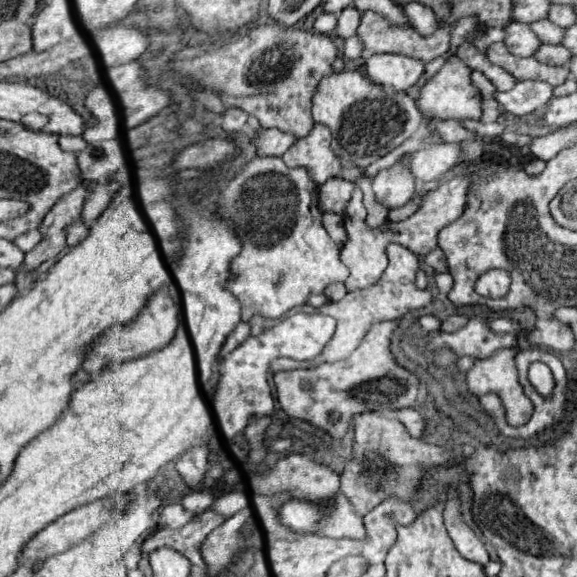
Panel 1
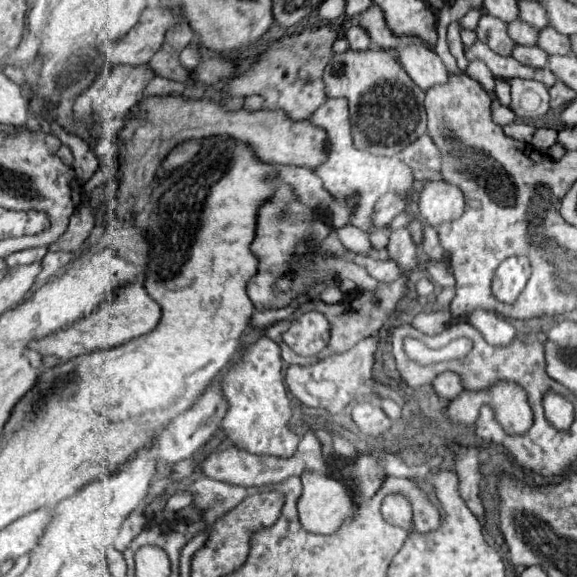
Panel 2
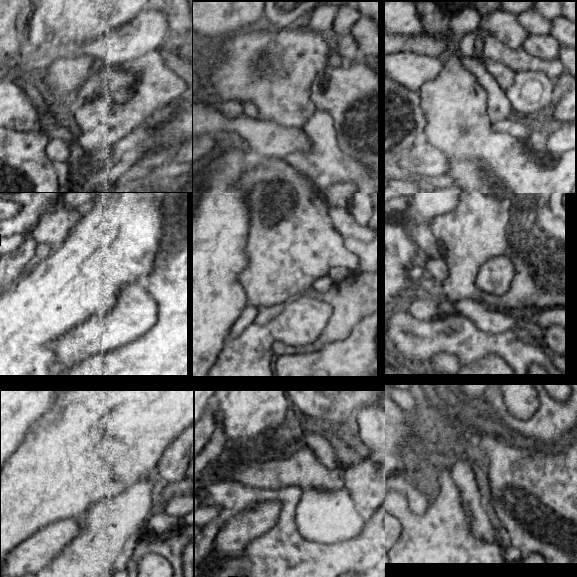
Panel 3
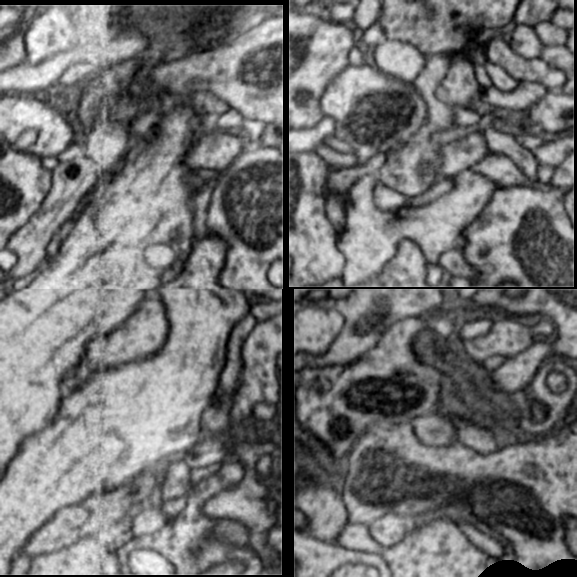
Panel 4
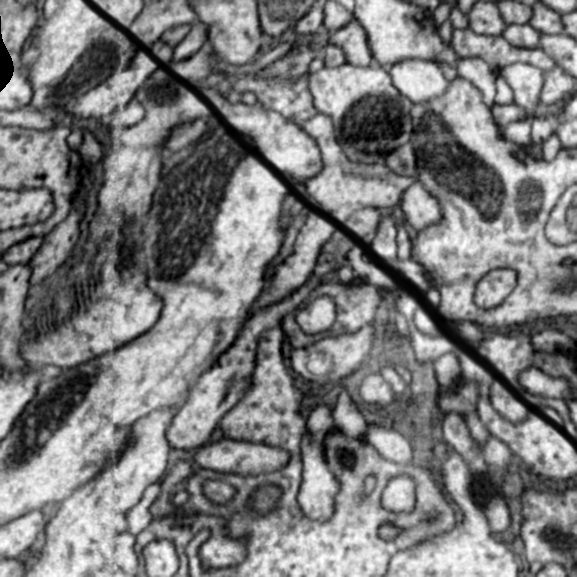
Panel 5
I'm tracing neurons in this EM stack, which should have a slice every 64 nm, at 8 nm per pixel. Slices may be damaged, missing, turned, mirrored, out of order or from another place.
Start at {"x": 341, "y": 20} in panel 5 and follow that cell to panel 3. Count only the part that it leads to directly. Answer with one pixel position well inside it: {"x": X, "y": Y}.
{"x": 348, "y": 15}

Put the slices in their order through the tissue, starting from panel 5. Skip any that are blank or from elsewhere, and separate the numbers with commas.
5, 2, 3, 1, 4

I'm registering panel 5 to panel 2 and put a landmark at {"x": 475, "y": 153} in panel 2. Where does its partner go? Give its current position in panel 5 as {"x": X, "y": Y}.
{"x": 466, "y": 158}

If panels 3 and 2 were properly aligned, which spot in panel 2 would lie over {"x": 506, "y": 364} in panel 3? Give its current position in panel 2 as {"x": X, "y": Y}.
{"x": 516, "y": 378}

